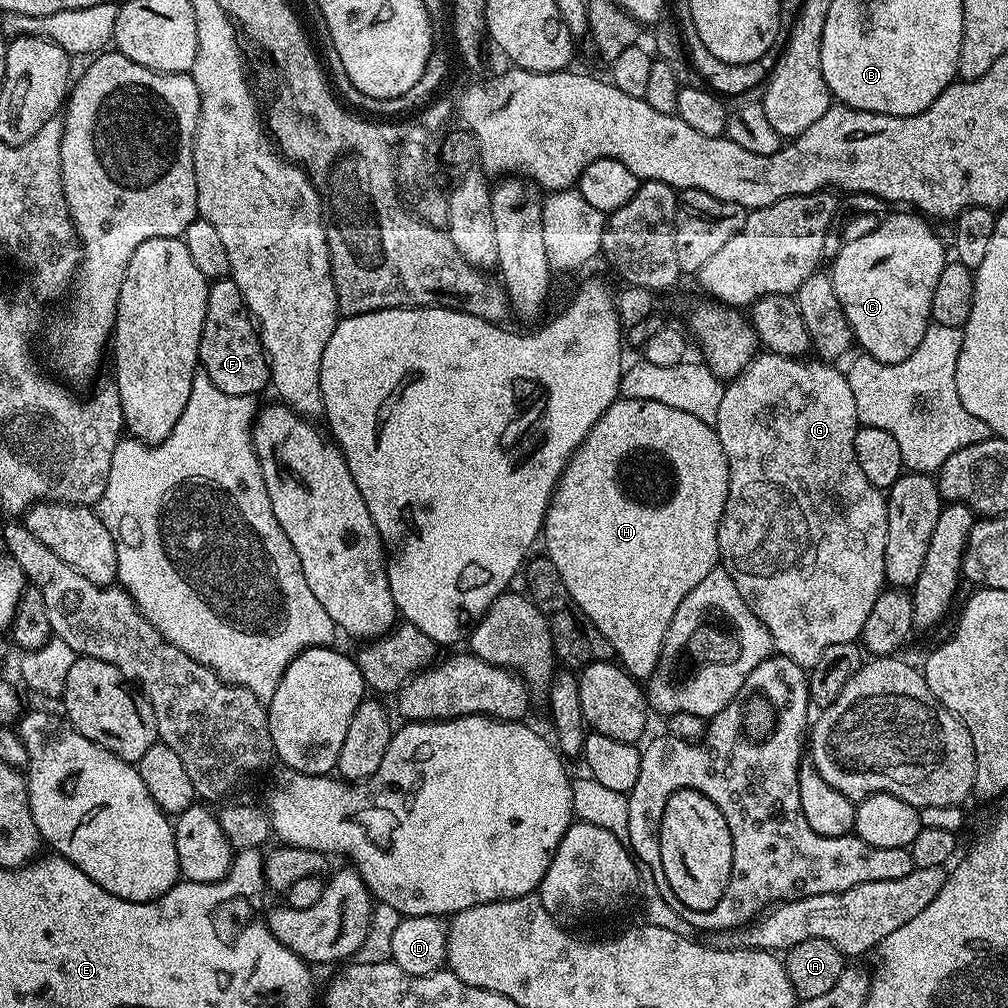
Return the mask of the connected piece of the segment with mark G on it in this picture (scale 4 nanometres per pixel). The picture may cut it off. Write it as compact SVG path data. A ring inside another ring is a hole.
M767 350L761 351L747 364L739 374L725 387L722 402L718 406L715 429L726 450L728 459L728 497L718 530L718 546L722 566L734 578L738 594L745 606L756 615L772 635L773 649L779 655L798 662L806 670L818 662L818 654L826 646L838 646L838 642L856 642L860 632L866 626L874 602L885 591L884 559L886 558L886 530L888 529L888 502L885 493L876 488L862 474L858 458L854 458L854 434L858 427L858 406L854 406L854 394L850 382L839 367L816 358L797 358L779 356Z

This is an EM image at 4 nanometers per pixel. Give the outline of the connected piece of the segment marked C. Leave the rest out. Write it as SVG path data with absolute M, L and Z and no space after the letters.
M920 214L912 216L883 217L884 224L876 228L876 232L864 232L860 240L845 243L830 260L830 277L834 294L837 295L840 308L844 311L855 343L867 355L873 356L883 364L897 364L899 360L908 357L909 352L916 349L916 344L922 342L926 322L932 318L932 287L938 283L938 274L942 267L940 260L940 244L932 240L932 228Z

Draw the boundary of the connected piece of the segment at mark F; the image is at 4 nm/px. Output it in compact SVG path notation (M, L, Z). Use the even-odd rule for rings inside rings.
M230 278L213 280L208 286L206 298L206 322L202 326L202 338L200 339L200 362L199 367L222 390L222 394L234 394L235 396L255 397L270 384L268 371L268 358L264 355L264 348L260 344L260 334L253 321L251 312L244 304L242 294L238 286Z

